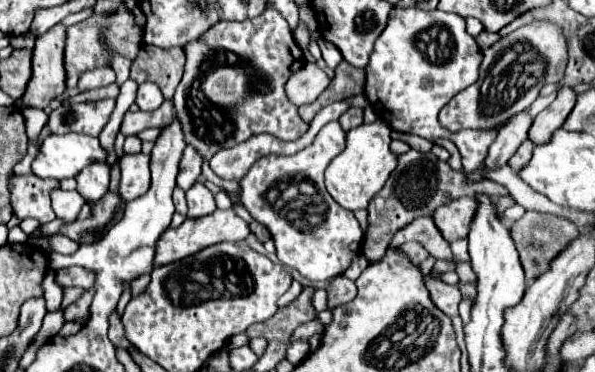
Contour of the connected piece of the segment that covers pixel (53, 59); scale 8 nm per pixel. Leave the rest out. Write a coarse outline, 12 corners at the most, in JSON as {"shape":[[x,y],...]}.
{"shape":[[67,27],[35,39],[27,107],[45,109],[63,95]]}

